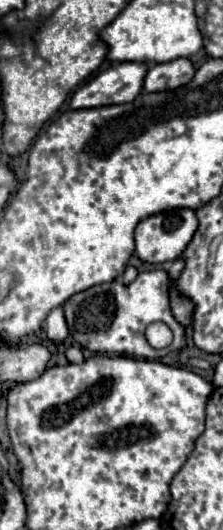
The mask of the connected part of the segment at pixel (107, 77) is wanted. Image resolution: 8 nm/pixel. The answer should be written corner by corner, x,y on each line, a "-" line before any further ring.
140,62
114,64
78,88
70,98
70,108
100,108
132,102
142,90
146,70
146,64

